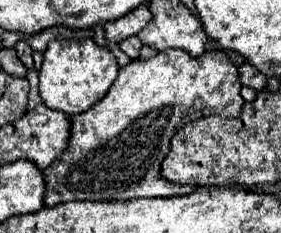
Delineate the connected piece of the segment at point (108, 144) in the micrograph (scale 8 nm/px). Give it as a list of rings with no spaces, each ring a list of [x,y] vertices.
[[[164,50],[164,52],[158,52],[156,56],[152,56],[150,60],[134,60],[130,62],[128,66],[120,68],[120,74],[116,78],[116,82],[110,86],[108,94],[98,102],[94,104],[90,110],[78,114],[78,116],[72,116],[70,118],[70,138],[68,138],[68,146],[66,150],[62,152],[62,156],[58,156],[42,174],[44,174],[44,182],[46,182],[46,192],[44,192],[44,206],[54,206],[54,204],[60,204],[60,202],[72,202],[72,200],[132,200],[132,198],[156,198],[156,196],[184,196],[184,194],[190,194],[194,192],[196,188],[190,188],[190,186],[182,186],[182,184],[172,184],[172,182],[166,182],[160,174],[162,170],[162,160],[166,158],[168,154],[168,148],[170,148],[170,140],[172,136],[188,122],[194,122],[194,120],[200,120],[200,118],[206,118],[206,116],[222,116],[222,118],[236,118],[240,112],[242,112],[242,106],[244,106],[244,100],[240,96],[240,84],[238,84],[238,70],[236,66],[230,64],[228,56],[222,52],[222,50],[212,50],[212,52],[204,52],[202,56],[198,58],[192,58],[188,56],[184,50]]]

